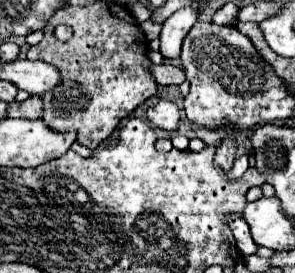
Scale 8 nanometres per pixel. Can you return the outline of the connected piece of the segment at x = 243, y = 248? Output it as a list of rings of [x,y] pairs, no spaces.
[[[228,215],[228,225],[230,225],[230,229],[232,229],[234,237],[236,237],[236,245],[238,245],[240,253],[242,253],[244,257],[254,255],[254,253],[258,251],[258,245],[254,243],[254,239],[252,239],[252,235],[250,235],[248,223],[246,223],[240,215]]]

